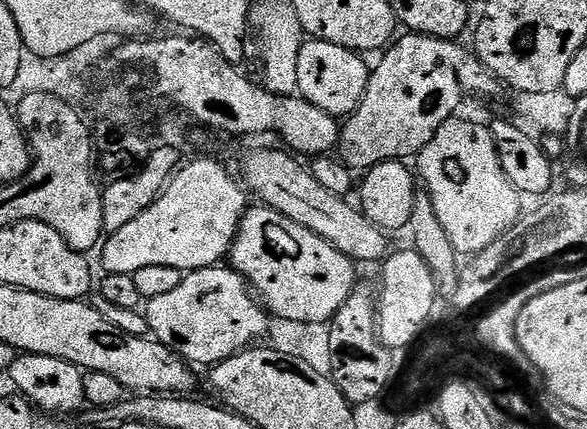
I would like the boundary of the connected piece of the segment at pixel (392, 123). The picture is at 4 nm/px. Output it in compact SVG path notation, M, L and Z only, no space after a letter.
M404 34L370 70L367 91L356 111L342 124L338 158L349 169L366 172L381 162L416 158L439 127L458 116L461 88L469 97L493 97L503 89L494 73L456 40Z

